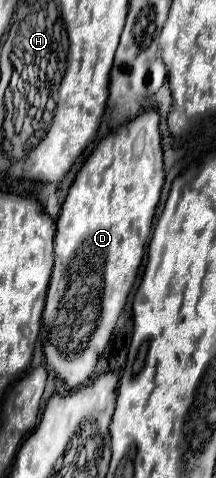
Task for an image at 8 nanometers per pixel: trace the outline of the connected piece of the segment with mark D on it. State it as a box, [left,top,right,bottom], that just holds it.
[44,109,164,385]

